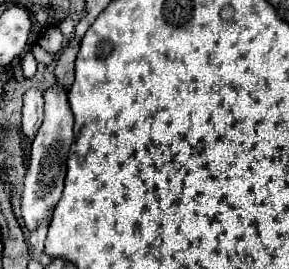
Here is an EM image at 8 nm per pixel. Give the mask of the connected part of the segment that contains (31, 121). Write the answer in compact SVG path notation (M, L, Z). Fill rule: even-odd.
M32 87L24 93L24 105L22 105L22 133L26 139L34 139L38 127L42 125L44 113L42 113L44 101L42 101L42 93L40 89Z

